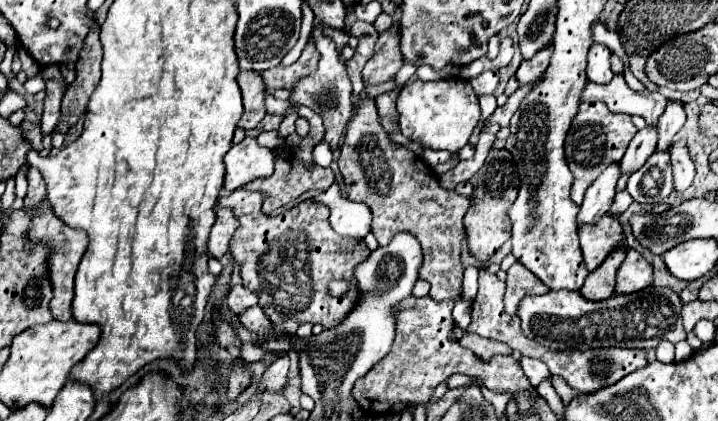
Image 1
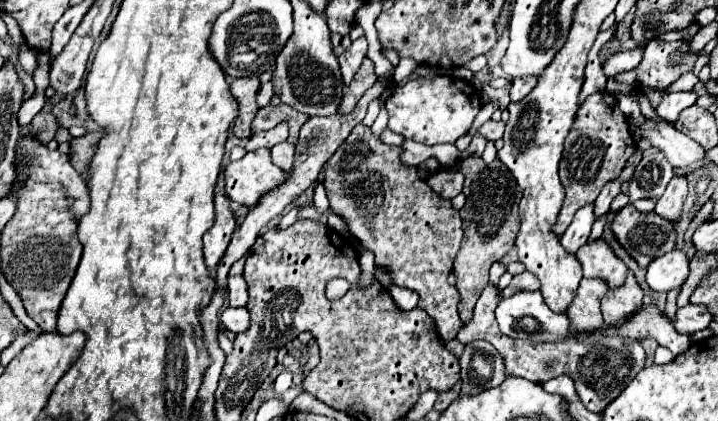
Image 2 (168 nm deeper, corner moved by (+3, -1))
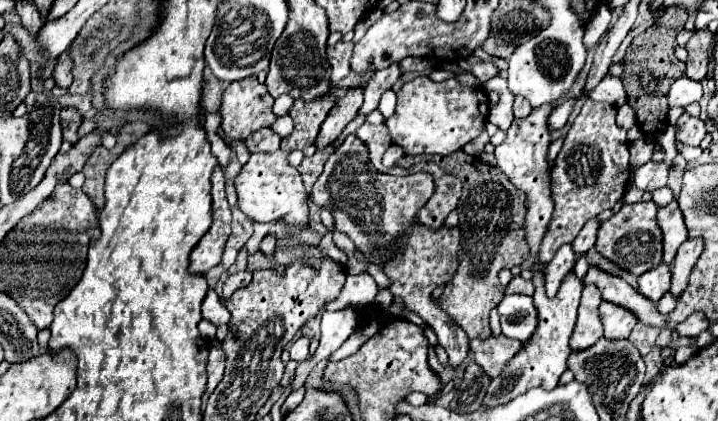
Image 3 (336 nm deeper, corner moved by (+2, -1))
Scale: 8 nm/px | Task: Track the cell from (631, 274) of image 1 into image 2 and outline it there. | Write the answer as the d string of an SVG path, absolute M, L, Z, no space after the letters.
M629 271L629 277L625 279L623 289L609 289L607 295L601 299L605 325L617 323L629 317L631 313L635 313L641 307L641 299L643 299L643 289L635 281L633 271Z

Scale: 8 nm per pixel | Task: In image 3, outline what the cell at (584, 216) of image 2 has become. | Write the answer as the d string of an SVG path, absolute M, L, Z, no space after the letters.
M562 245L556 257L544 269L544 287L546 287L548 297L554 297L558 293L562 277L566 277L566 273L572 271L572 265L574 265L572 245Z

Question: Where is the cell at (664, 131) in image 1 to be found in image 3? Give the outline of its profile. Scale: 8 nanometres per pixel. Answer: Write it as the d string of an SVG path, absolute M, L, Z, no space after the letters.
M678 77L668 93L668 105L670 107L686 107L694 101L702 99L702 85L700 81L694 81L690 77Z

